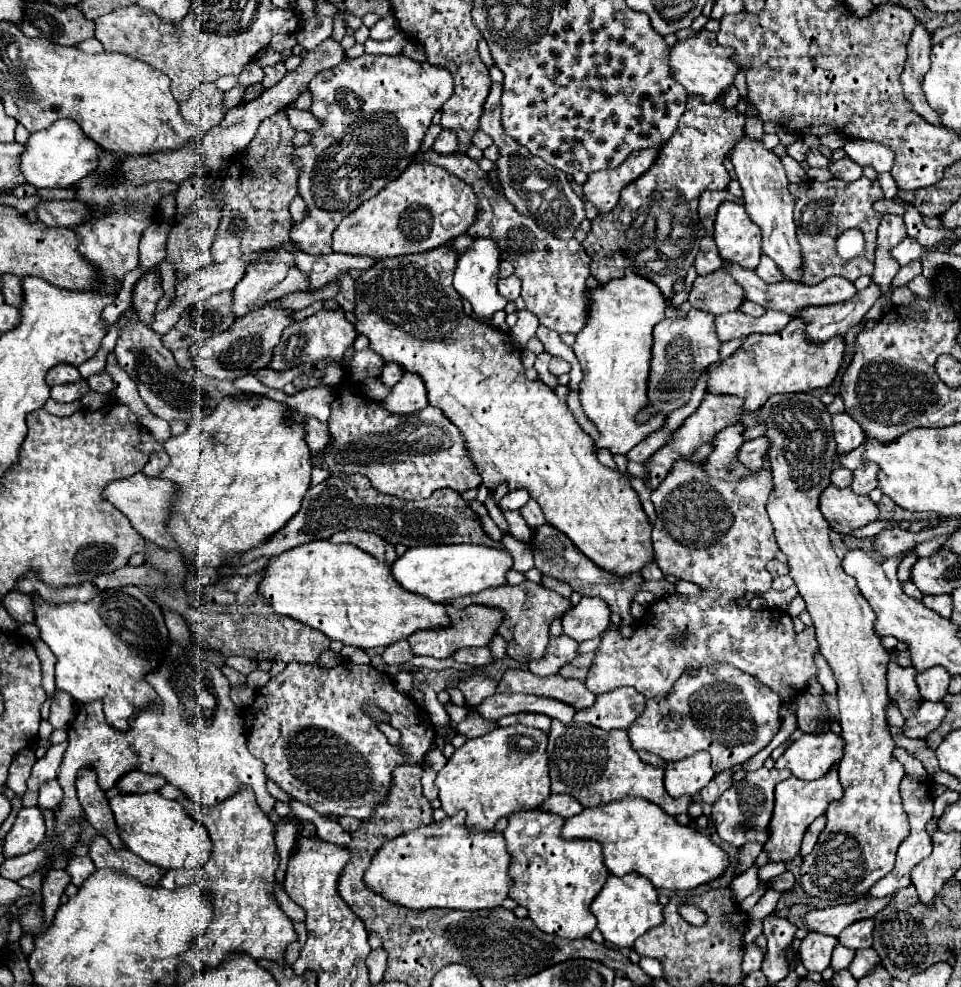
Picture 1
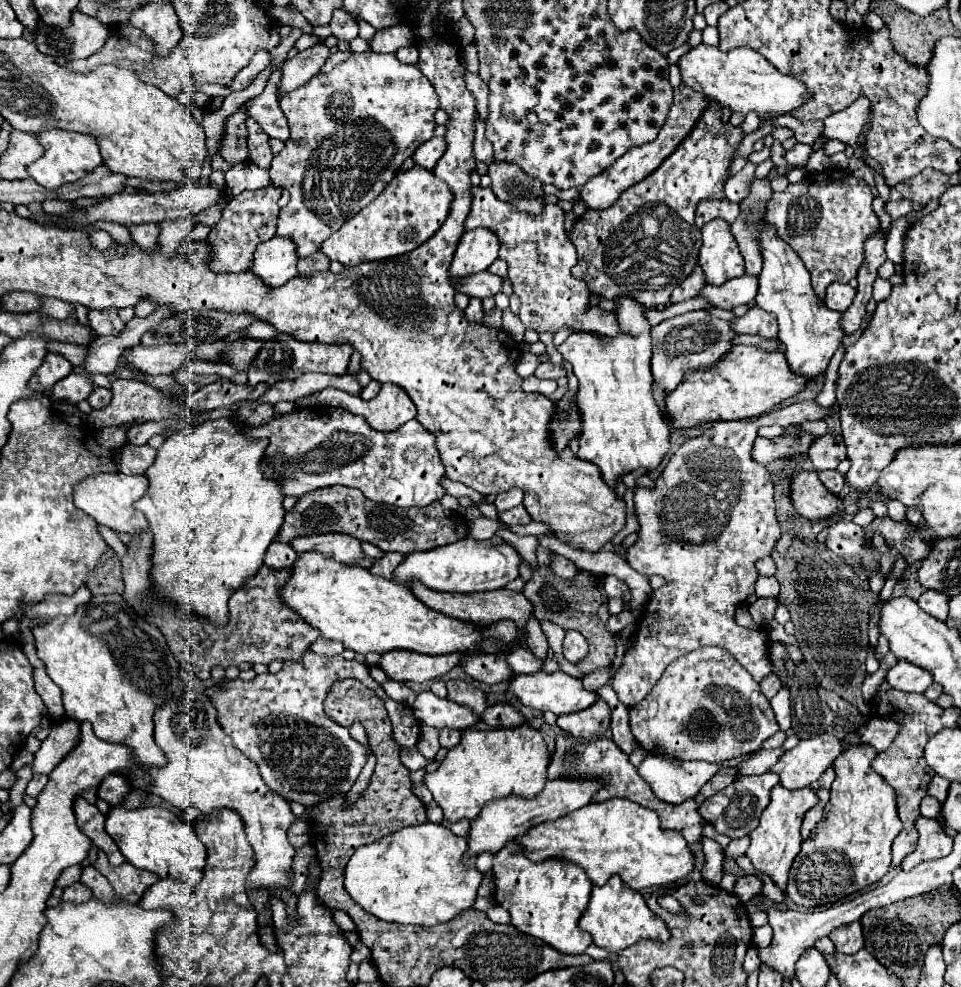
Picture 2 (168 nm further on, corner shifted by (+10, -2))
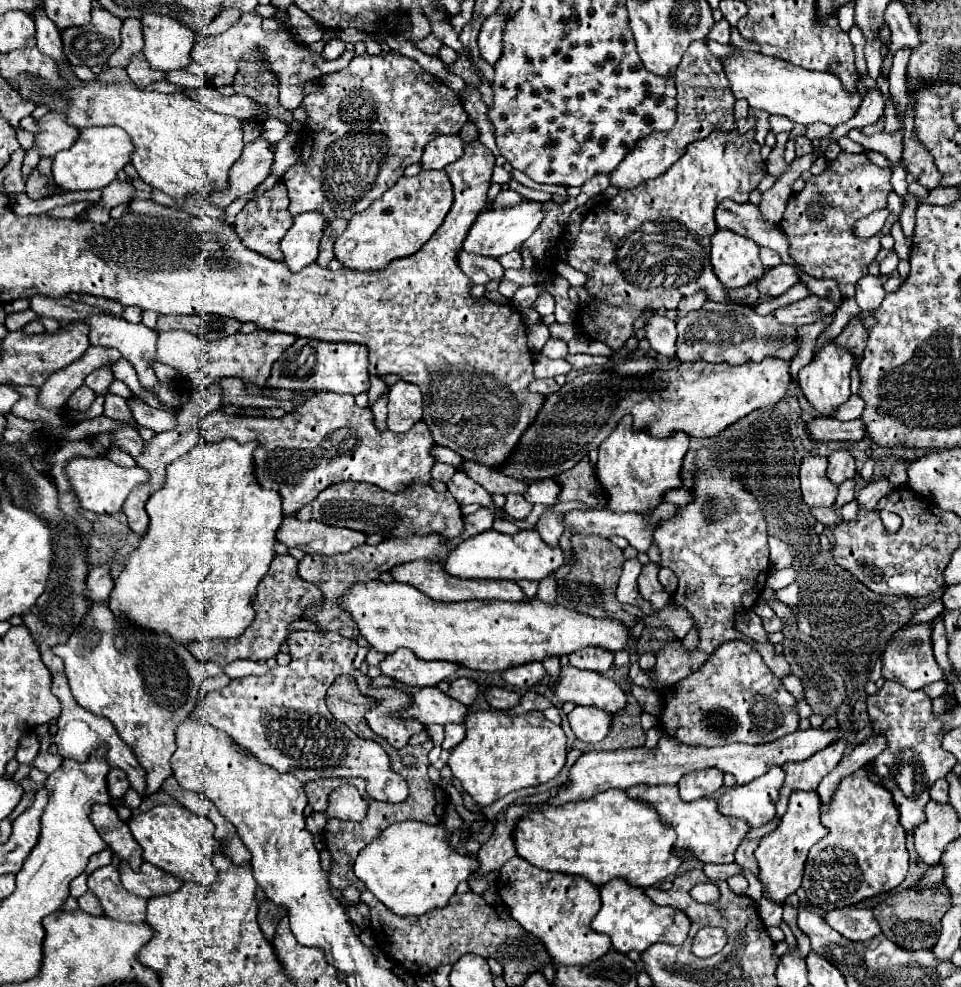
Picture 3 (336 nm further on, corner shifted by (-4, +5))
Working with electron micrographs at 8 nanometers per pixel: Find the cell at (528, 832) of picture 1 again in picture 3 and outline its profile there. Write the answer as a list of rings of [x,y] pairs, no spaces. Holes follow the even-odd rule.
[[[512,857],[500,869],[498,895],[508,907],[510,917],[518,921],[524,931],[540,939],[556,967],[584,967],[604,957],[612,947],[608,935],[590,929],[590,923],[600,909],[598,887],[578,875],[548,873],[532,867],[520,857]]]

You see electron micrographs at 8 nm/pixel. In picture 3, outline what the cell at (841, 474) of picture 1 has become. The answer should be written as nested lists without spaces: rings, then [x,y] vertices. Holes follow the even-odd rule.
[[[850,479],[850,481],[844,481],[840,487],[838,487],[838,497],[836,497],[836,507],[842,507],[850,501],[856,499],[856,481]]]

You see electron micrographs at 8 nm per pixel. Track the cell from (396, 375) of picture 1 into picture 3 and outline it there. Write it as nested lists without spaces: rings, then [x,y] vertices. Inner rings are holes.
[[[386,395],[384,397],[380,397],[370,409],[372,409],[372,415],[374,415],[374,423],[376,423],[376,429],[378,431],[386,431],[388,427],[386,427]]]

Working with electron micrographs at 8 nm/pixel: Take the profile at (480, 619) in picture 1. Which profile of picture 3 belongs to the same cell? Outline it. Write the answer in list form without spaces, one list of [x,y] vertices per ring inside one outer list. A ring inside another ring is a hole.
[[[400,649],[380,663],[382,675],[408,687],[436,687],[440,681],[454,675],[456,669],[456,663],[416,659],[416,655],[408,649]]]

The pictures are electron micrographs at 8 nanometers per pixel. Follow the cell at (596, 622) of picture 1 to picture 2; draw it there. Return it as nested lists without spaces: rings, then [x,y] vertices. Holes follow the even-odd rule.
[[[566,630],[562,650],[564,650],[564,658],[574,664],[574,662],[582,660],[586,656],[586,652],[588,652],[586,638],[582,634],[578,634],[578,630]]]

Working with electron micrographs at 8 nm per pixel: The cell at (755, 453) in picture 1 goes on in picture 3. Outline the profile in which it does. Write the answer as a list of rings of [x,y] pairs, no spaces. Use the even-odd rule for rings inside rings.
[[[814,419],[808,425],[812,437],[820,443],[830,441],[862,441],[866,437],[866,427],[862,419],[838,421],[838,419]]]

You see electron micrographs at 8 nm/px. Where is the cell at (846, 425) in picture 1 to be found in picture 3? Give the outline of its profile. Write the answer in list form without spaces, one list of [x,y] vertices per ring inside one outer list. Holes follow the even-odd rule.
[[[834,451],[828,457],[828,469],[826,475],[832,483],[840,485],[844,483],[844,479],[854,479],[856,477],[856,467],[854,467],[854,459],[850,455],[850,451]]]

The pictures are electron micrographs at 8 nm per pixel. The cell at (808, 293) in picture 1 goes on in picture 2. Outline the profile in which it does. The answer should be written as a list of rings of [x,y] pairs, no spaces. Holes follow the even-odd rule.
[[[832,282],[828,288],[826,288],[826,296],[824,296],[824,304],[832,310],[838,310],[838,312],[844,312],[850,304],[852,304],[852,298],[854,298],[856,290],[848,284],[842,284],[842,282]]]

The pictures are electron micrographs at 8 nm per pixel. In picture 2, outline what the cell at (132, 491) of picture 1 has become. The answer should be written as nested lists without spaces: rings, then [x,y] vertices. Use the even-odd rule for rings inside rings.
[[[122,472],[116,474],[98,474],[82,480],[74,488],[74,504],[90,514],[98,524],[104,524],[112,528],[114,532],[126,532],[132,536],[138,536],[144,532],[144,518],[138,516],[138,510],[134,508],[134,502],[146,492],[149,482],[145,475],[127,476]]]

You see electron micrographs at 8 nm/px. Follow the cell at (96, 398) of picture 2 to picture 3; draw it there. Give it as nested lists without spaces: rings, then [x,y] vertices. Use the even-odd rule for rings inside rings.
[[[106,393],[106,403],[104,403],[104,415],[108,419],[114,419],[114,421],[122,421],[122,423],[134,423],[134,417],[132,417],[132,411],[126,403],[126,399],[118,397],[118,395],[110,395]]]

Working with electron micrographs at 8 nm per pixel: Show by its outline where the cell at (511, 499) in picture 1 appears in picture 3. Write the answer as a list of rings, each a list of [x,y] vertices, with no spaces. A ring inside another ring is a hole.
[[[542,479],[542,481],[530,483],[528,491],[524,493],[524,499],[530,503],[556,505],[558,495],[560,495],[560,483],[556,483],[556,479]]]

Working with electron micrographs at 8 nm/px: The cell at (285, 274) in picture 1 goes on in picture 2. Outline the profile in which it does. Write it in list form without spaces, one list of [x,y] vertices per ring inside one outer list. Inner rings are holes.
[[[274,236],[268,242],[258,244],[248,270],[258,278],[262,278],[266,286],[278,288],[298,276],[296,260],[298,258],[296,258],[294,242],[290,238]]]

